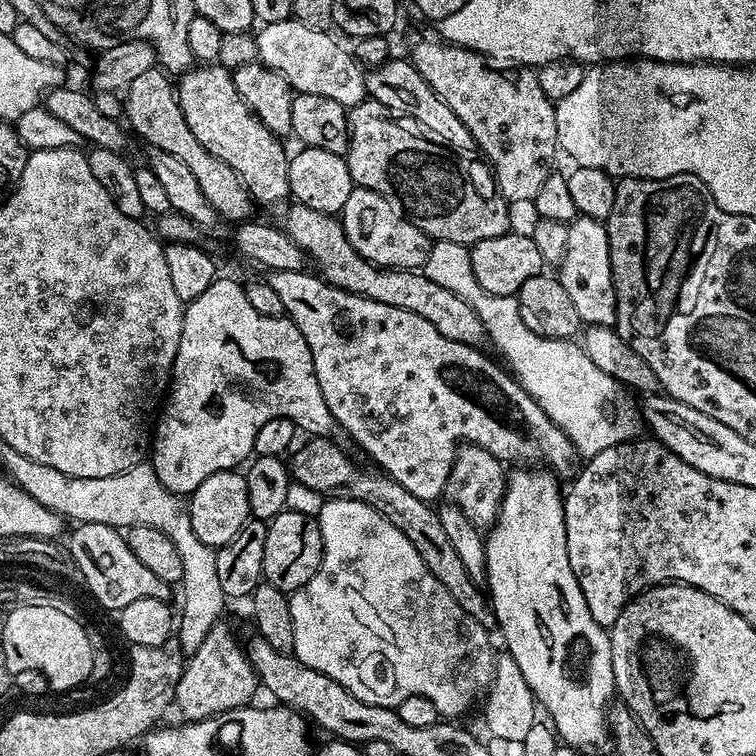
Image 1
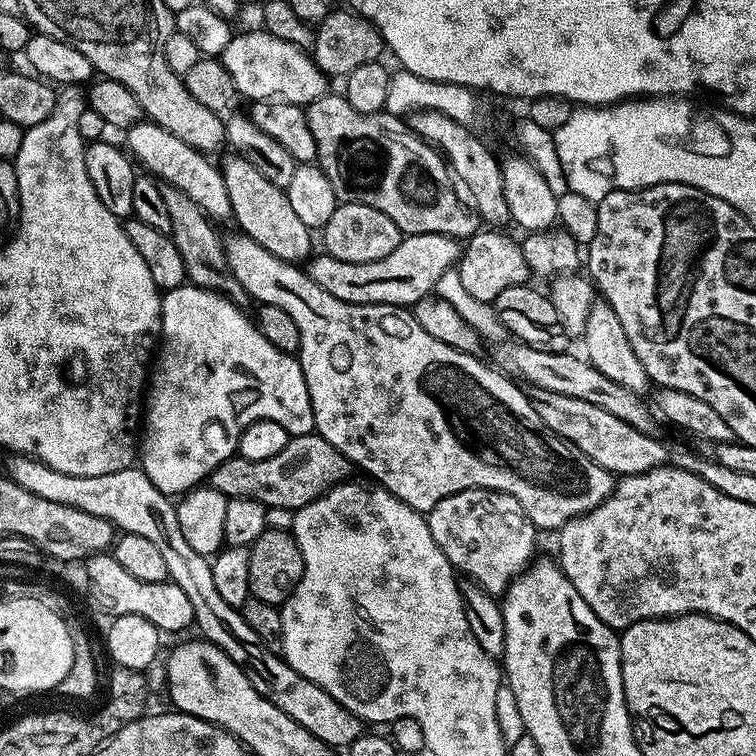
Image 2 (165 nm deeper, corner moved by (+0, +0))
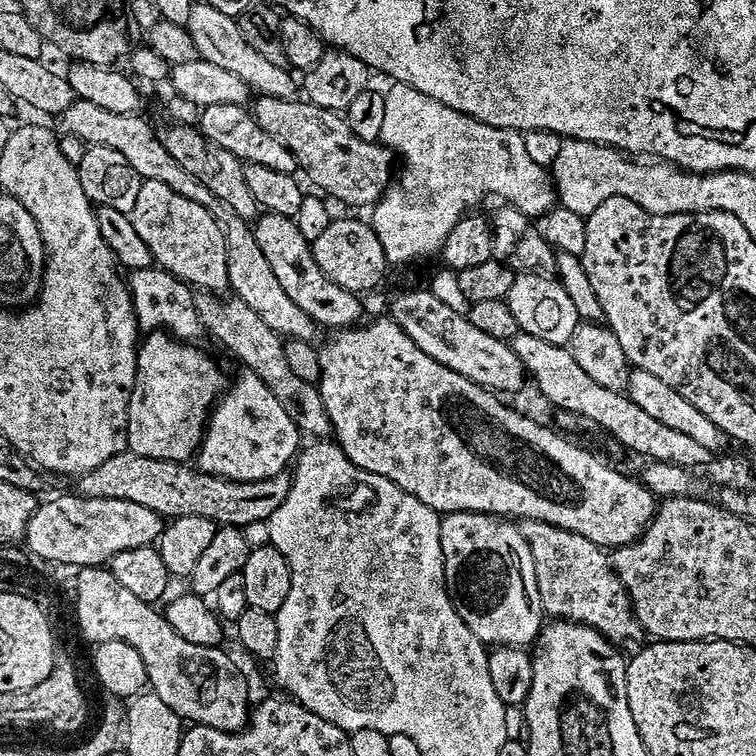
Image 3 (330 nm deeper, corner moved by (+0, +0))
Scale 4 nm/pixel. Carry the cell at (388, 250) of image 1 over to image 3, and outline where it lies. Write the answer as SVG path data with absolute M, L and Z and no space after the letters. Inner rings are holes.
M344 216L341 220L332 218L326 230L314 238L311 245L314 262L322 266L322 274L326 274L330 282L338 282L338 286L357 294L365 294L378 287L384 268L389 267L382 242L367 219L355 220L352 216Z

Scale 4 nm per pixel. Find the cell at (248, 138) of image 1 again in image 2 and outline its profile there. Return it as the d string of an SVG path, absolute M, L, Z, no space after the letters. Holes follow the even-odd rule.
M228 154L222 163L226 194L230 194L232 220L241 229L243 235L249 236L258 246L270 250L278 258L287 260L289 264L299 265L313 255L313 233L302 224L297 212L290 206L290 198L285 189L266 182L264 177L246 158Z

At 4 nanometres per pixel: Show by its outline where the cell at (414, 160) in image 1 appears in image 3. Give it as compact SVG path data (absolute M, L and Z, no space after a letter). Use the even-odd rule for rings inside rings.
M257 95L255 99L251 101L250 111L254 119L256 119L258 124L262 126L264 130L269 131L274 138L278 138L278 142L282 142L284 146L291 150L291 152L294 154L294 158L296 159L299 171L301 173L304 171L305 174L308 175L309 178L321 188L319 191L323 193L325 197L331 198L330 196L333 196L334 199L341 200L341 202L344 204L353 204L353 206L356 208L362 207L363 204L368 204L367 206L375 205L376 201L388 191L394 180L394 168L392 172L392 159L394 160L394 153L392 149L377 141L363 141L362 138L358 138L358 135L354 134L353 130L348 125L347 120L345 120L345 117L341 115L341 113L331 112L322 106L312 104L309 100L307 100L307 98L299 98L300 100L296 99L297 98L285 98L283 96Z

